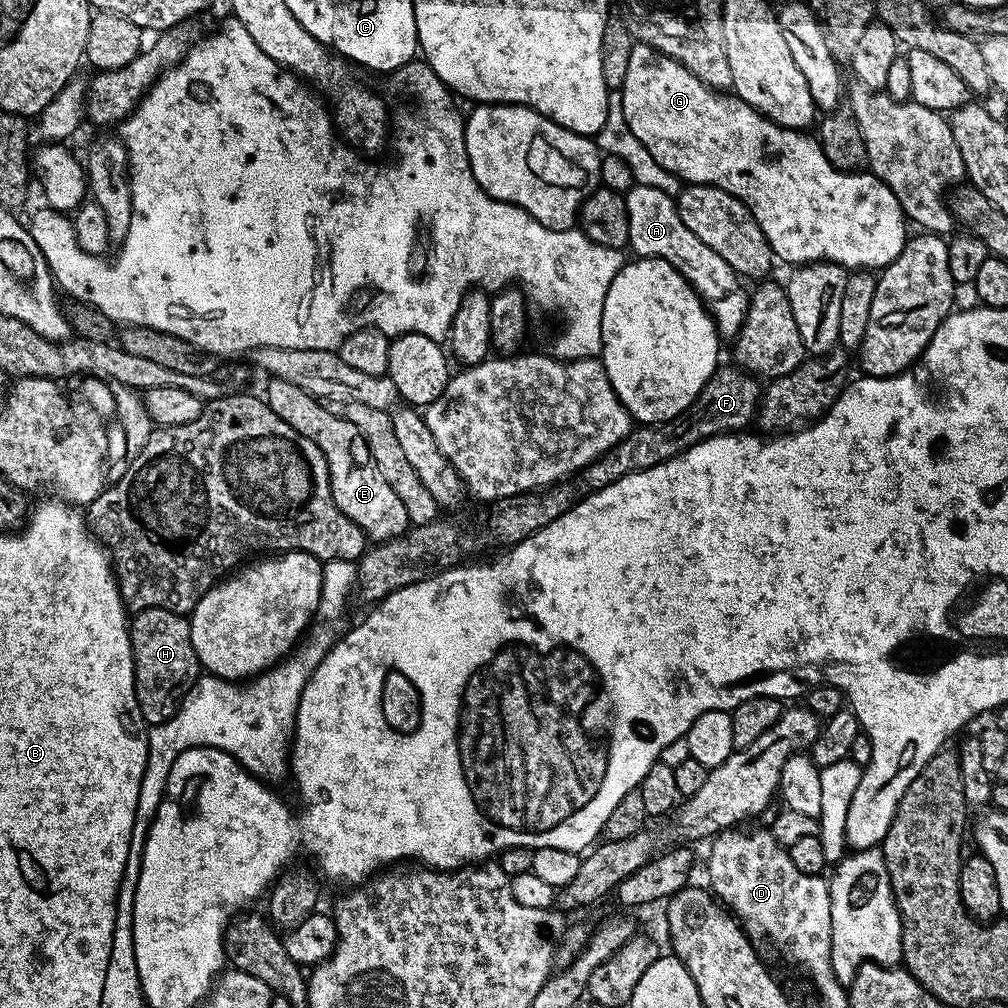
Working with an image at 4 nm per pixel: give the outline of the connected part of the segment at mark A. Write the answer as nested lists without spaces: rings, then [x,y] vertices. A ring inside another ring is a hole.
[[[633,183],[629,192],[623,193],[626,202],[626,214],[630,222],[628,248],[637,257],[655,258],[670,262],[678,274],[693,289],[696,296],[707,309],[711,320],[715,324],[717,333],[724,338],[735,338],[740,333],[742,322],[746,318],[749,293],[744,292],[741,277],[728,263],[722,254],[710,250],[702,238],[698,238],[690,230],[686,230],[686,222],[676,209],[676,201],[669,193],[652,186]]]

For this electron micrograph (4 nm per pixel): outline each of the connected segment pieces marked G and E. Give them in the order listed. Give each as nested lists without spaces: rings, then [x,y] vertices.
[[[639,42],[633,43],[630,50],[630,62],[626,69],[626,82],[619,91],[621,94],[622,114],[625,115],[626,124],[629,126],[631,133],[634,134],[634,138],[638,138],[638,141],[642,142],[642,146],[650,152],[654,161],[658,162],[659,166],[664,167],[665,170],[676,176],[685,185],[709,184],[734,194],[734,198],[741,200],[750,210],[750,214],[758,222],[762,234],[766,234],[766,242],[772,247],[773,257],[777,261],[785,260],[788,266],[815,264],[824,261],[829,264],[841,264],[846,270],[883,270],[887,264],[894,262],[894,258],[898,258],[898,254],[904,248],[906,217],[901,212],[898,198],[894,198],[890,186],[886,186],[868,170],[858,172],[838,170],[828,161],[826,154],[820,149],[819,139],[812,137],[811,140],[808,137],[809,133],[804,130],[783,128],[781,124],[775,124],[773,120],[766,118],[761,112],[751,108],[739,96],[725,94],[723,91],[706,86],[694,74],[690,74],[690,70],[686,70],[686,66],[682,66],[674,58],[662,54],[657,48],[651,48],[648,44]]]
[[[275,378],[267,382],[266,399],[270,410],[274,410],[282,422],[302,434],[302,438],[310,438],[310,442],[322,450],[328,463],[332,497],[338,510],[342,510],[350,522],[357,524],[369,541],[393,540],[404,535],[410,527],[406,506],[402,506],[398,494],[390,490],[386,478],[378,474],[378,466],[362,434],[358,434],[358,426],[354,426],[354,422],[346,422],[346,418],[335,416],[327,403],[306,394],[306,390],[298,390],[298,386],[290,386],[290,382]]]

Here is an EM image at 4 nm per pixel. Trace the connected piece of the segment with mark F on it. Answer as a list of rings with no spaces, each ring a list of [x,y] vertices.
[[[717,367],[716,373],[708,379],[706,386],[702,386],[698,398],[694,398],[690,407],[675,420],[633,427],[632,433],[622,438],[618,446],[614,446],[583,469],[585,489],[604,488],[626,474],[638,474],[642,470],[650,470],[650,466],[658,466],[711,436],[722,436],[726,432],[747,429],[749,427],[747,424],[751,420],[753,423],[757,415],[762,384],[757,377],[745,372],[743,368],[731,367]]]

